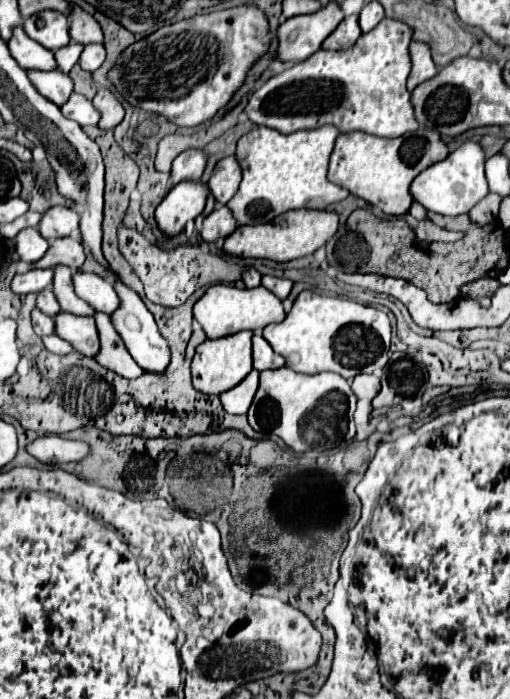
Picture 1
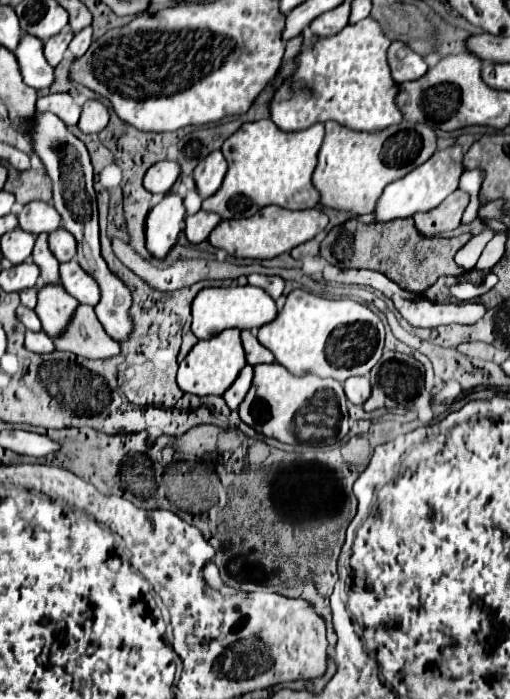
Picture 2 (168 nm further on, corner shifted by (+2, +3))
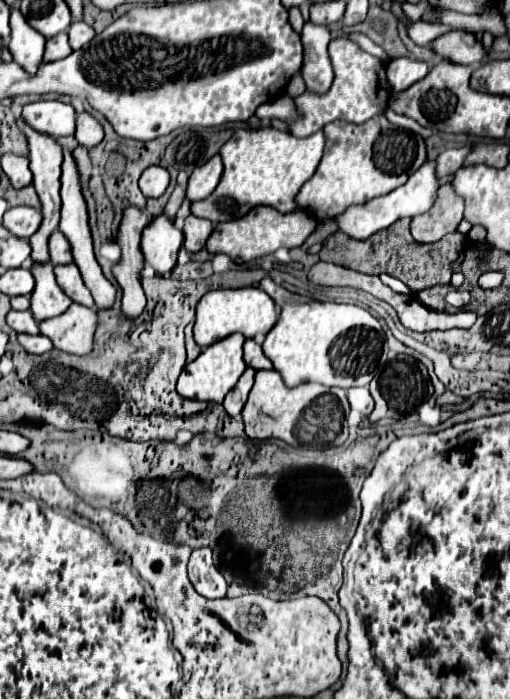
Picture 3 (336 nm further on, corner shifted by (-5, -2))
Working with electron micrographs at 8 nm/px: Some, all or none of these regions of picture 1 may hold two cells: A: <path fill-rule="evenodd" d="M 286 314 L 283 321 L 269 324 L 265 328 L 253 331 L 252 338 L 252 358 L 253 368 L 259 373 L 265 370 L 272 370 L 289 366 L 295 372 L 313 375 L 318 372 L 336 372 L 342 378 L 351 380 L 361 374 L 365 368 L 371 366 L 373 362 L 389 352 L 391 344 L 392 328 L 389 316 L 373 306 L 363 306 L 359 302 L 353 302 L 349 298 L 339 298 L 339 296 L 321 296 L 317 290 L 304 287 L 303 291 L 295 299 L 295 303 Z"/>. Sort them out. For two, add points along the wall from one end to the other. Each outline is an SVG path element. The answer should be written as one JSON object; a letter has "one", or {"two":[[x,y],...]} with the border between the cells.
{"A":{"two":[[263,334],[270,347],[284,359],[286,364]]}}

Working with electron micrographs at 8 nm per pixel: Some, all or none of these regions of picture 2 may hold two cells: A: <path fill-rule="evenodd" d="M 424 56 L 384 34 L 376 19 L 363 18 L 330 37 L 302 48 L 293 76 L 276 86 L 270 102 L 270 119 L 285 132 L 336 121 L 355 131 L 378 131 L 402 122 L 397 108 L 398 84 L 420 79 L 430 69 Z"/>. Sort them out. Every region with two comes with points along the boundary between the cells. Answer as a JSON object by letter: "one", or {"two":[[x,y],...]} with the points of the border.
{"A":{"two":[[392,41],[386,48],[386,61],[390,76],[397,84]]}}

